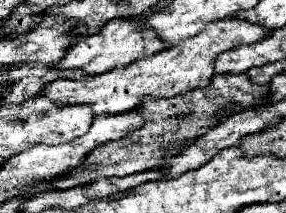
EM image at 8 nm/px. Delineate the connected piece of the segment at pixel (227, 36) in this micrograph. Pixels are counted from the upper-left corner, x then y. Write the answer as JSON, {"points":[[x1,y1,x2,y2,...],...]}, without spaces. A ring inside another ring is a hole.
{"points":[[225,18,217,22,209,22,201,34,195,34,193,38,181,40,177,46,165,48,149,58,141,58,137,62,131,62,125,68,113,68,105,74,95,74,89,80,55,80,43,86,41,96,47,96,55,104,87,104,93,108,95,114,121,114,127,110,133,110,143,96,155,96,155,98,171,98,175,94,181,94,185,90,201,88,209,84,209,78,213,78,213,60,217,54,231,50,241,44,251,44,261,38,265,38,269,30,263,26,251,24,247,20,237,18]]}

